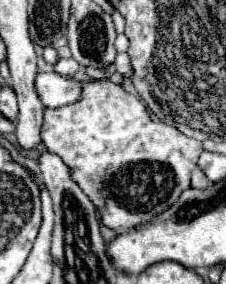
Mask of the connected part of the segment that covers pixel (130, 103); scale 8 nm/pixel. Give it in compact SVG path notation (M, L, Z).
M83 80L83 90L81 90L81 98L79 102L73 102L73 104L67 104L67 106L61 106L61 108L45 108L43 110L43 130L41 130L41 138L43 138L43 146L57 154L65 166L71 170L71 178L79 184L79 188L89 196L89 200L97 206L97 210L101 212L101 224L111 228L111 230L127 230L127 228L133 228L133 226L139 226L141 222L147 222L151 220L155 214L167 210L179 196L183 190L189 188L189 182L191 182L191 170L195 168L197 160L199 160L199 154L203 152L203 146L199 140L195 138L189 138L185 134L181 134L175 126L167 126L165 122L161 120L151 120L151 112L147 110L147 104L131 94L127 94L121 86L113 84L111 80Z

